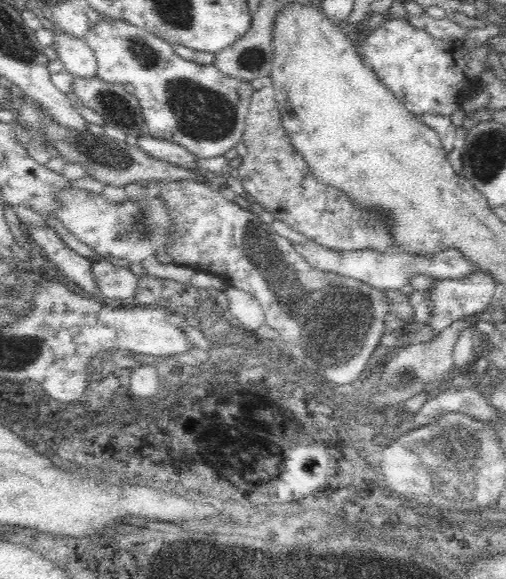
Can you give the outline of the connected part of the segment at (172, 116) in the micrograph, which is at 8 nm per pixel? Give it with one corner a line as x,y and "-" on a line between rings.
102,18
88,32
84,42
95,53
96,77
111,84
131,85
143,113
147,134
181,145
198,158
223,156
242,141
246,116
254,88
249,81
225,76
215,65
200,65
179,56
165,40
122,20

